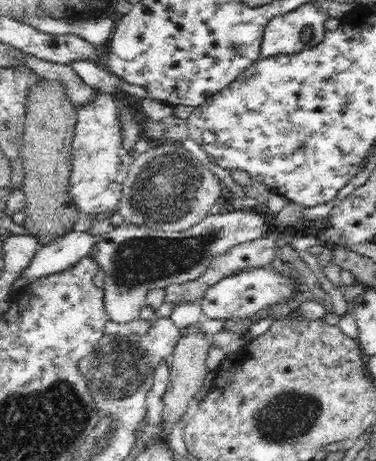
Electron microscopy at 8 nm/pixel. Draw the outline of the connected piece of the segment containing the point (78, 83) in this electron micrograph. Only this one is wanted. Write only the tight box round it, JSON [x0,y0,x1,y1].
[27,55,98,109]

